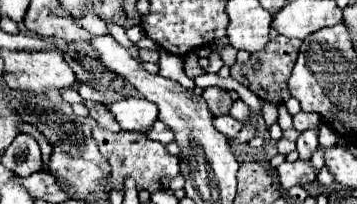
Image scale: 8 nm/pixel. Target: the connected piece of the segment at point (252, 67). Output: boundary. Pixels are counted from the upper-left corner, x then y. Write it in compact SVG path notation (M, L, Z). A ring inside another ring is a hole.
M278 37L276 41L270 41L262 51L256 51L250 55L250 59L246 63L240 63L236 61L232 67L230 67L230 75L246 85L254 95L258 95L262 101L268 101L268 103L274 103L274 105L280 105L280 103L286 103L290 99L290 93L286 89L286 81L292 73L292 67L296 63L296 57L298 57L298 49L300 49L302 41L300 39L288 39L288 37Z

